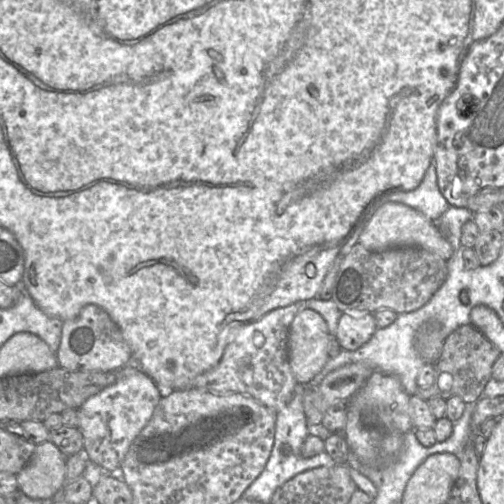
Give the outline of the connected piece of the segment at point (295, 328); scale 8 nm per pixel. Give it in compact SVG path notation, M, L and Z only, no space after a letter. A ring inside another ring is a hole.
M305 308L293 319L288 336L288 358L297 383L308 384L330 359L331 334L324 318Z

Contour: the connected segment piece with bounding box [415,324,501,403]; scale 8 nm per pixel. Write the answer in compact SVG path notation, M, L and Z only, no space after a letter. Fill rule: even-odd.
M471 324L462 325L455 329L445 340L441 355L435 363L435 378L427 388L417 389L415 396L424 400L441 397L445 400L459 396L465 403L477 402L491 379L492 367L501 355L497 347L487 339L481 331Z

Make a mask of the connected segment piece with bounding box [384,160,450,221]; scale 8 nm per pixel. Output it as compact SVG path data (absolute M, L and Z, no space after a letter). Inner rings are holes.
M434 160L417 188L411 191L388 192L384 195L384 202L405 204L422 212L431 221L437 221L450 206L439 190Z

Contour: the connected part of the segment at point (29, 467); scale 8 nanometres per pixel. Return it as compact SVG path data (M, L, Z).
M50 441L38 444L16 479L29 498L52 498L67 482L66 456Z

